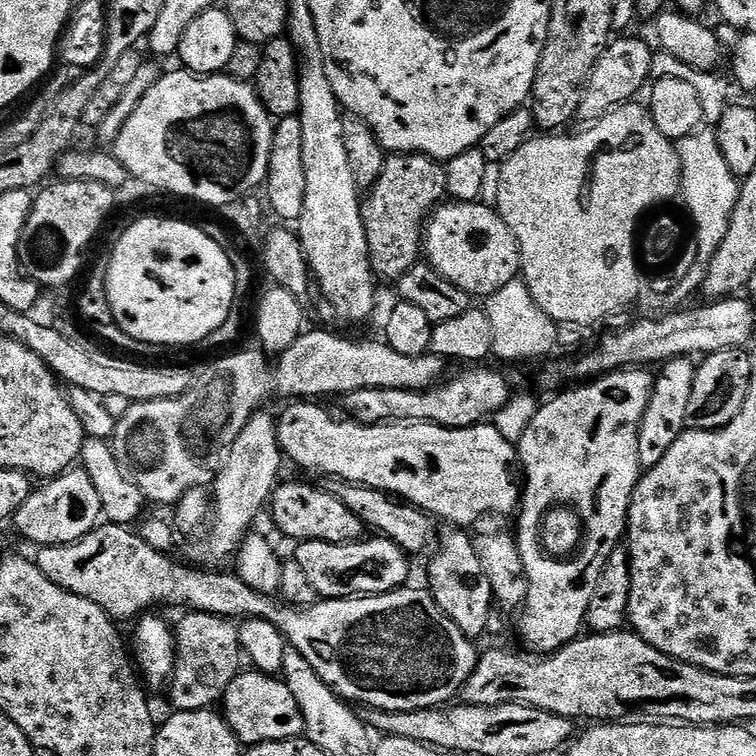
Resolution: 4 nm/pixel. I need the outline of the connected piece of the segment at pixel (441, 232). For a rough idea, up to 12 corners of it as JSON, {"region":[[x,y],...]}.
{"region":[[441,203],[427,263],[473,298],[522,272],[495,207]]}

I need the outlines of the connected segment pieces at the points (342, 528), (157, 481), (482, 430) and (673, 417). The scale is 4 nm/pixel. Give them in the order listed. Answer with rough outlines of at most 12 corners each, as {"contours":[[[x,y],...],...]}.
{"contours":[[[281,483],[273,522],[292,542],[349,544],[366,525],[323,487]],[[304,330],[132,403],[110,443],[147,501],[211,485],[276,396],[443,381],[443,356]],[[278,416],[283,455],[471,529],[519,501],[492,425]],[[667,361],[640,423],[641,469],[658,466],[688,428],[697,365]]]}

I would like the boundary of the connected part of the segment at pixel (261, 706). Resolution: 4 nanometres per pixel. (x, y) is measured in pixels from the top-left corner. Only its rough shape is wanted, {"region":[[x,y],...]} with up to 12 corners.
{"region":[[242,670],[222,715],[241,745],[304,736],[283,679]]}

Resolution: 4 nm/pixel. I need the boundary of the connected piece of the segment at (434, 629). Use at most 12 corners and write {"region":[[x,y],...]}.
{"region":[[101,523],[34,562],[117,622],[265,620],[343,700],[447,705],[473,641],[431,591],[294,608]]}

